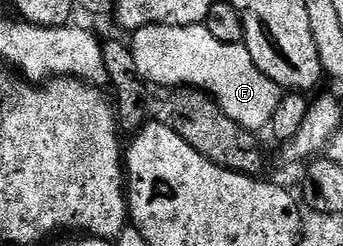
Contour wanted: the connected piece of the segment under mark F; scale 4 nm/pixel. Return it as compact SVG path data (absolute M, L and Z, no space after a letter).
M153 24L151 28L138 28L131 33L131 52L134 65L137 66L137 74L143 77L149 85L174 84L185 89L200 89L219 104L221 110L242 127L251 130L258 128L267 129L272 123L275 111L278 110L282 99L282 89L258 66L254 66L254 58L250 58L247 48L243 43L227 44L219 40L214 33L204 24L191 24L190 26L166 26L165 24Z

